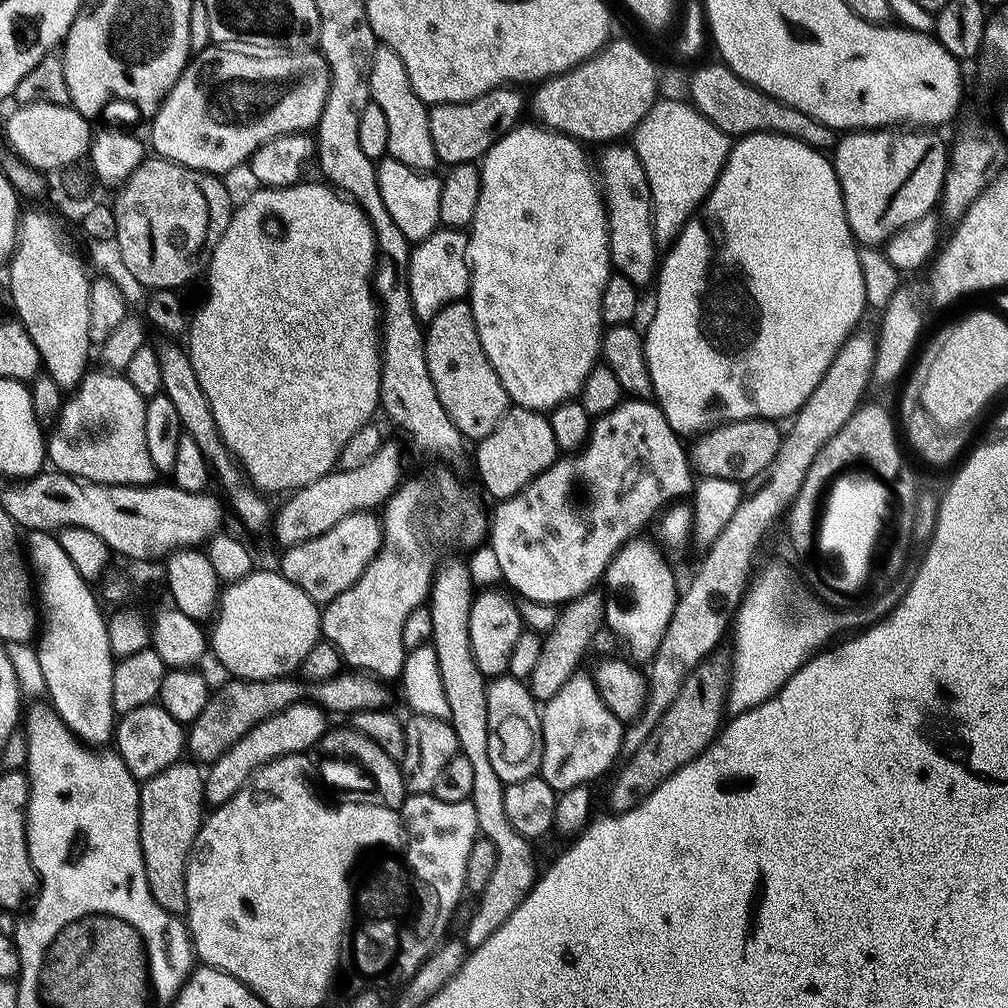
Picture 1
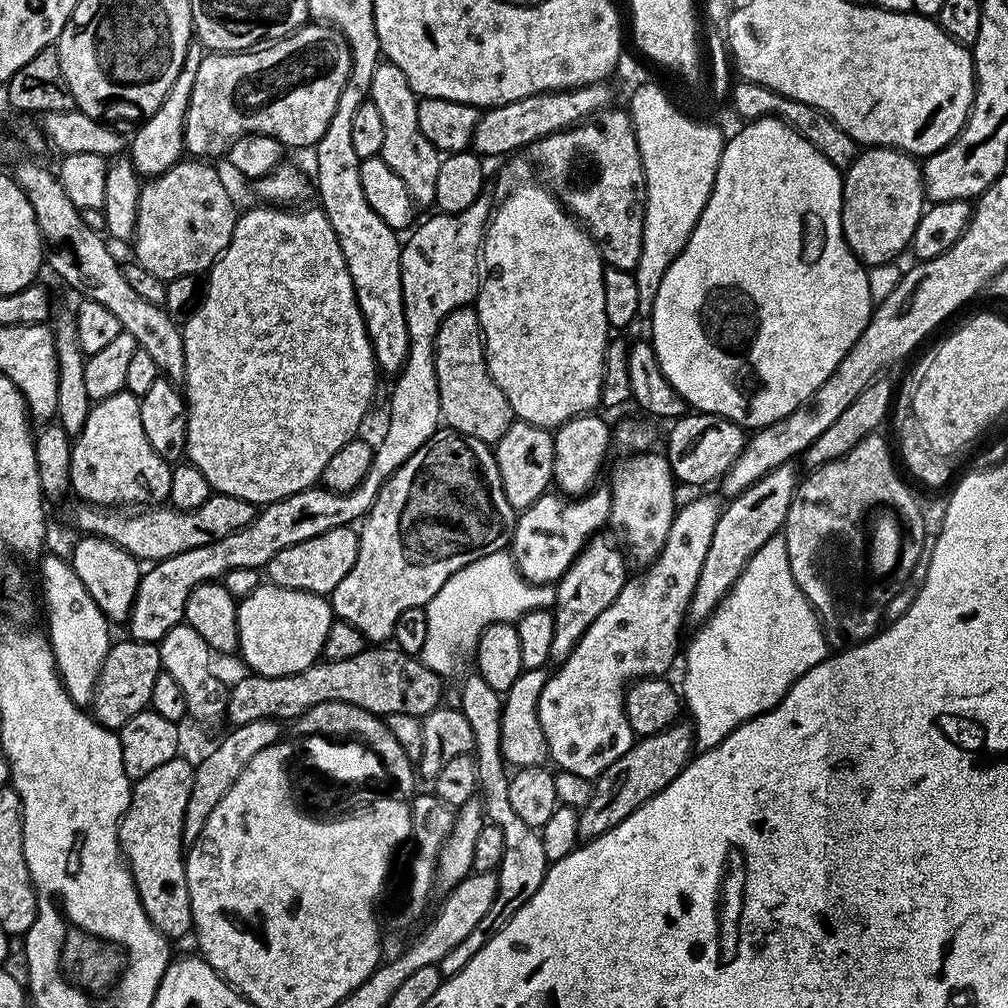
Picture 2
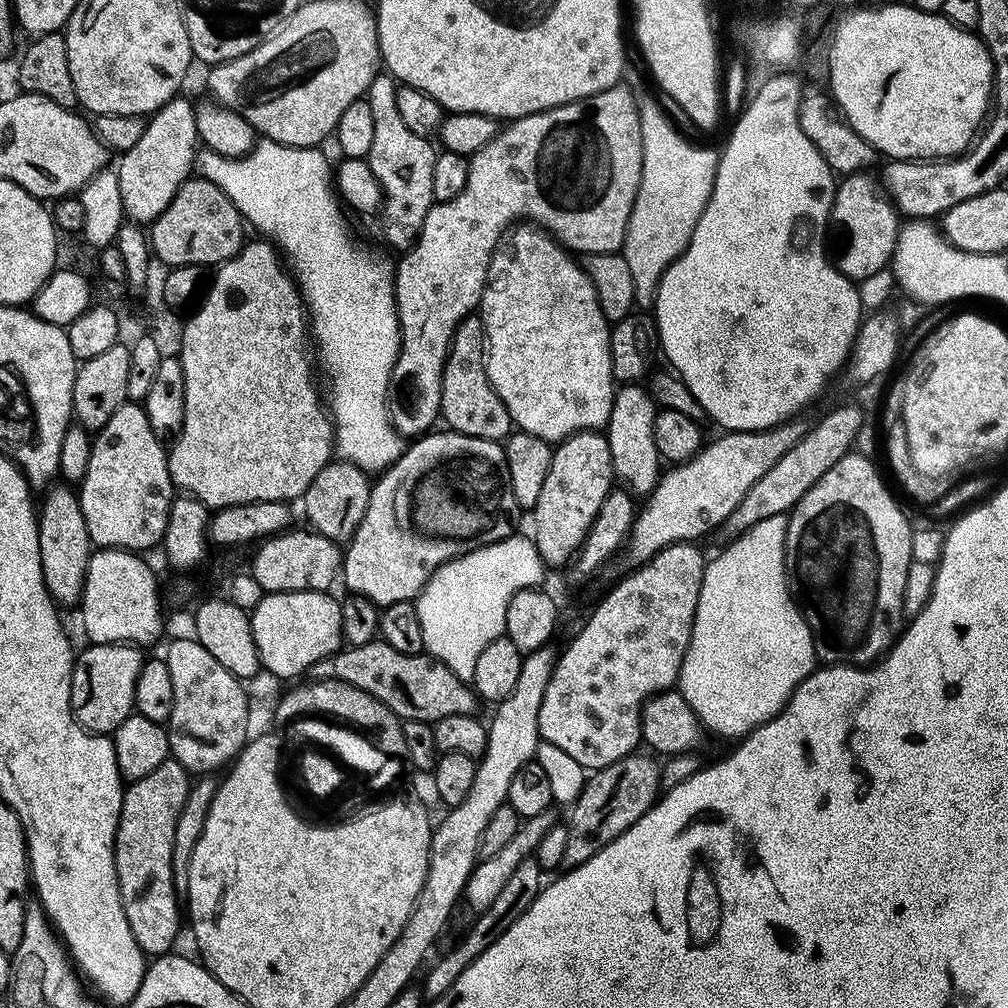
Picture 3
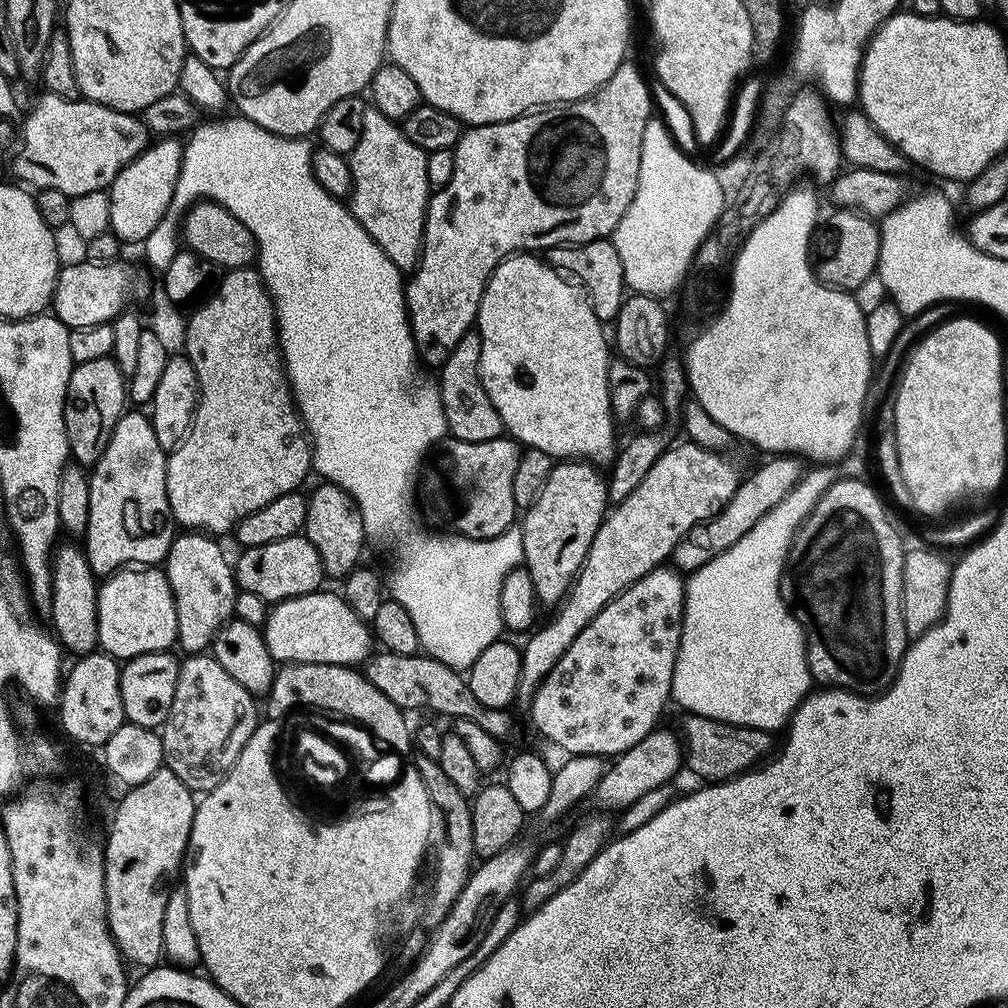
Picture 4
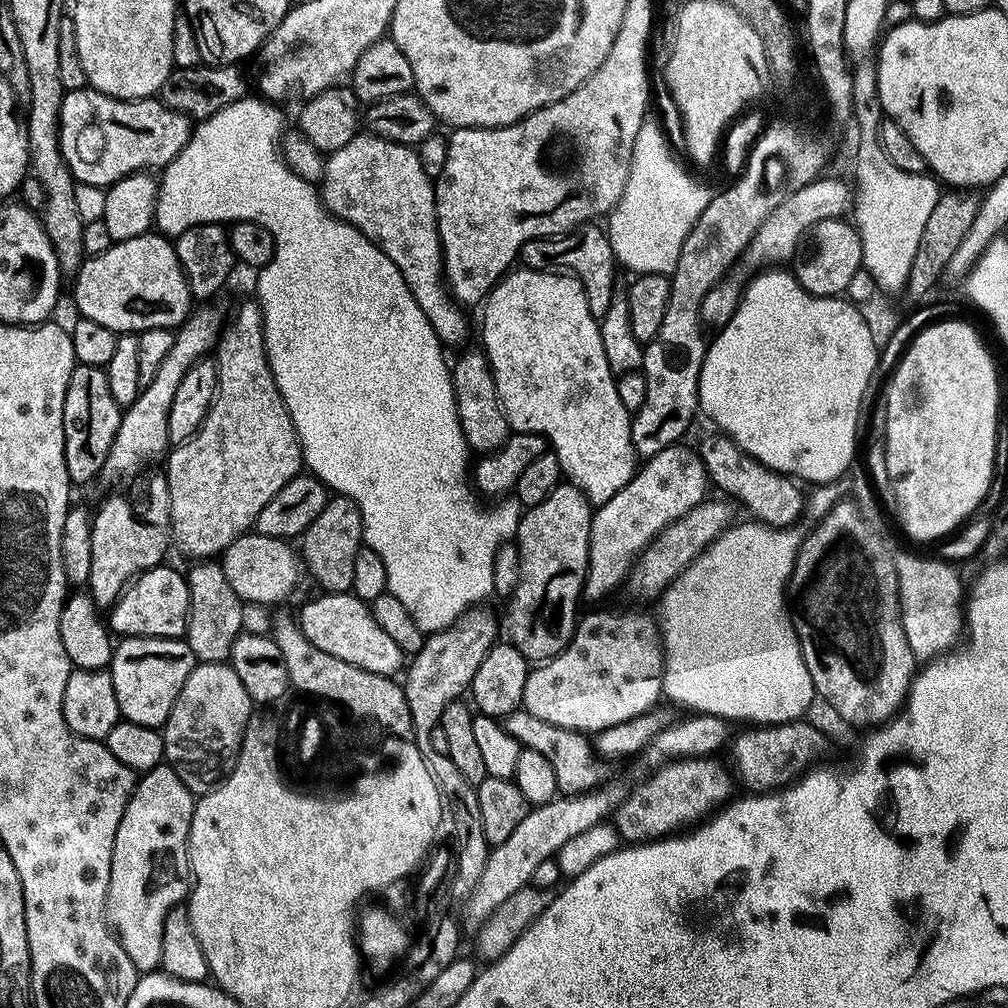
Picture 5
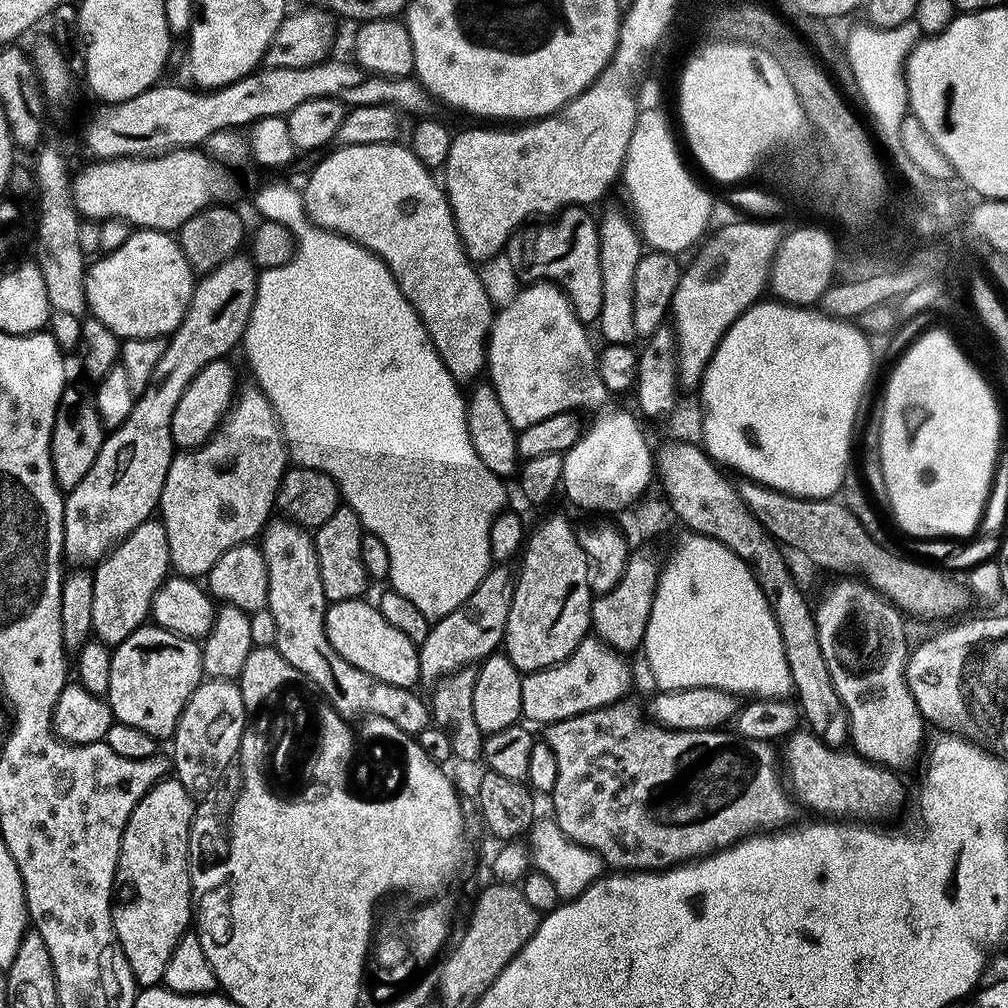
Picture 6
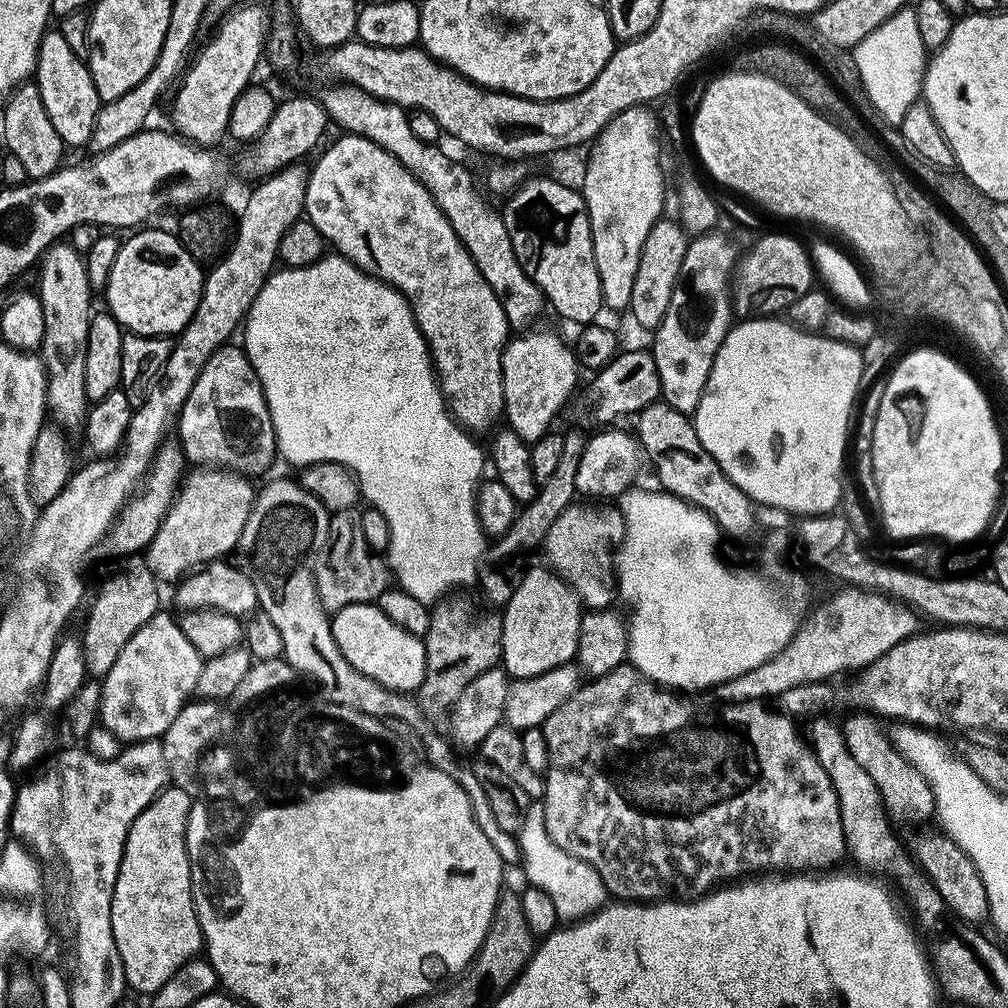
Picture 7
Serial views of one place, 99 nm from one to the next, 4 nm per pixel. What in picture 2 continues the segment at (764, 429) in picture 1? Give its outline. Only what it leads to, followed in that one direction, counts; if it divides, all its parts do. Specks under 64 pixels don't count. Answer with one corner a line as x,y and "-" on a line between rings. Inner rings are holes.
688,412
675,419
666,438
664,453
673,477
681,484
706,484
721,479
744,449
745,429
724,416

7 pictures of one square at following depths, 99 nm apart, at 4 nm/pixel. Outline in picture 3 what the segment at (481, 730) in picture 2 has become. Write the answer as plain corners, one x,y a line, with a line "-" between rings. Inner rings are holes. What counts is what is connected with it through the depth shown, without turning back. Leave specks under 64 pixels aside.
529,858
518,863
514,874
507,879
506,886
503,886
502,890
499,891
493,904
475,917
477,920
473,922
472,929
445,956
440,957
428,973
426,973
427,971
423,973
425,976
422,991
425,1001
431,1002
437,1000
442,994
446,994
446,990
450,990
450,986
454,986
454,982
458,982
458,974
462,974
462,970
466,970
466,966
474,963
536,901
542,887
540,876
542,876
542,870
536,859

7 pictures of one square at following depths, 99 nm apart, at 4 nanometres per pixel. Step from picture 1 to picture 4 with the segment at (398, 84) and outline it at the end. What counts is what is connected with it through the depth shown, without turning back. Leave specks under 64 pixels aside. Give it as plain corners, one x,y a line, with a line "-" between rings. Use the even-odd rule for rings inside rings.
371,106
365,107
362,114
362,134
358,138
358,146
347,157
352,175
352,190
350,193
350,207
354,218
378,242
378,246
394,262
394,266
401,270
412,270
419,265
420,249
424,239
424,220
428,217
428,202
430,187
427,180
428,153
423,152
404,133
403,127
397,121
386,118

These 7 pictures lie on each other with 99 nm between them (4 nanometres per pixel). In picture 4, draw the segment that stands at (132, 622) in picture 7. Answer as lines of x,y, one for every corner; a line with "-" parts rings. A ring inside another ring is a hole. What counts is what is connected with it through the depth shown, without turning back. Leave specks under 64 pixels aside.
128,410
120,417
102,458
91,469
88,478
90,522
82,540
82,547
88,553
88,561
93,572
100,578
107,578
125,566
156,566
167,561
172,541
178,535
166,494
168,456
165,448
158,446
158,438
154,438
151,419
140,412
143,411

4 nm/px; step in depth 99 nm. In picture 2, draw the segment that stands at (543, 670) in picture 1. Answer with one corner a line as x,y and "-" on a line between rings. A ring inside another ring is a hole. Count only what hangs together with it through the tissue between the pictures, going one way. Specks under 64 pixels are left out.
601,530
588,539
581,552
576,555
575,562
568,567
566,574
556,581
556,603
554,605
554,642
550,642
550,661
559,666
570,658
574,646
590,630
594,618
622,594
622,586
630,578
626,553
611,531
-
609,532
609,533
608,533
-
612,534
612,536
611,536
-
625,564
625,565
624,565

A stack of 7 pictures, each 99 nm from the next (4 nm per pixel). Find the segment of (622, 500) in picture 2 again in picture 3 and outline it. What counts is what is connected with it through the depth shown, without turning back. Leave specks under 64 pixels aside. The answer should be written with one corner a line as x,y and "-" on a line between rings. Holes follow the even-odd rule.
624,382
612,393
612,409
606,425
612,470
615,479
629,493
640,498
647,497
656,489
656,483
662,475
662,459
654,440
657,411
658,405
643,383

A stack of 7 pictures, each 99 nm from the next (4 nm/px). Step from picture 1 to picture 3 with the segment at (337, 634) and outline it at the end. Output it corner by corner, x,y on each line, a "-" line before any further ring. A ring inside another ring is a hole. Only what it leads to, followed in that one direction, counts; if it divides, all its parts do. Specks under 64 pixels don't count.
443,430
444,432
436,431
429,431
427,434
413,439
405,447
404,451
401,452
396,461
390,467
385,468
383,472
379,473
378,479
372,485
372,493
370,494
370,502
366,506
366,514
362,518
358,530
343,549
342,584
344,580
349,593
364,596
371,604
383,606
385,604
393,604
394,602
415,601
416,597
420,595
420,591
424,589
424,583
447,560
453,560
467,552
473,552
476,548
481,548
487,544
505,540
506,537
513,535
517,531
516,519
522,516
522,510
514,498
514,490
510,490
503,443
487,440
486,438
470,438
470,434
462,434
461,432
451,430

